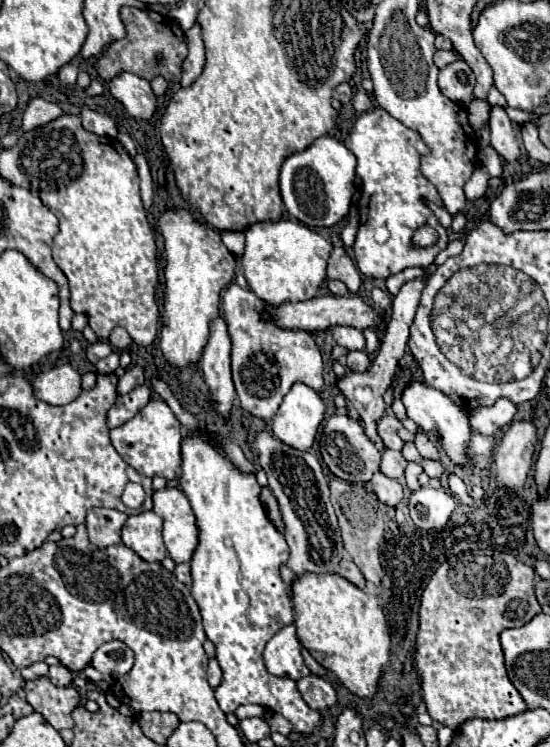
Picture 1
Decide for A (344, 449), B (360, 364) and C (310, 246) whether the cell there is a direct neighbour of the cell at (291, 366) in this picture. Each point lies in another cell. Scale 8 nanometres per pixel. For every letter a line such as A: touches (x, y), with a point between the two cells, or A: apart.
A: apart
B: apart
C: touches (259, 297)

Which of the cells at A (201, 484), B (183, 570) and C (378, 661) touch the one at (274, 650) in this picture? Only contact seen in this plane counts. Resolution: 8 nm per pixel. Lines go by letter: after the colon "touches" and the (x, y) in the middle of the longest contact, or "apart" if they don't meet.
A: touches (265, 663)
B: apart
C: touches (297, 635)

